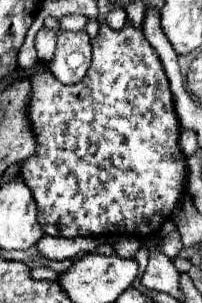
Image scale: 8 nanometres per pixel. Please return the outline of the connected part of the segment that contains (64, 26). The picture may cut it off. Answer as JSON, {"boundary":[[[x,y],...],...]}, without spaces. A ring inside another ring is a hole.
{"boundary":[[[62,16],[58,18],[60,30],[84,30],[86,16]]]}

